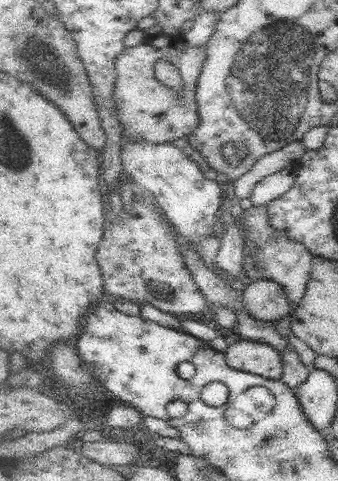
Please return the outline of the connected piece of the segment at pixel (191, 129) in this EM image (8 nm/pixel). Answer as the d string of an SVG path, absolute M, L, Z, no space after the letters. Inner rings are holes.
M158 36L154 41L128 47L118 58L117 69L119 77L115 90L117 110L124 126L124 142L132 139L144 139L159 145L176 142L176 140L188 139L201 125L200 104L198 100L199 82L203 76L205 65L209 57L209 46L196 46L188 42L185 36ZM160 59L171 60L179 66L182 76L187 83L185 90L176 90L168 86L157 74L157 65Z

